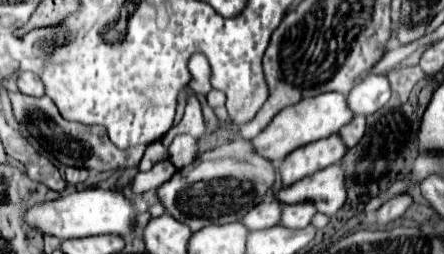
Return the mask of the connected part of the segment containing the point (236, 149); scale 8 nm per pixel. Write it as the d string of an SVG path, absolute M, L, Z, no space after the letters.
M235 139L201 153L189 167L177 171L167 183L159 187L159 199L173 219L189 225L193 231L199 231L207 225L241 221L243 215L261 203L265 193L273 189L273 183L273 163L257 155L257 151L251 147L251 141Z

